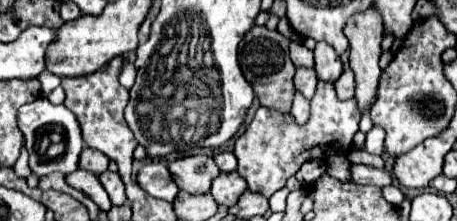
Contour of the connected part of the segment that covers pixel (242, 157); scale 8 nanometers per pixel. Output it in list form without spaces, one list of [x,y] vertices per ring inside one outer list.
[[[320,82],[312,98],[312,116],[304,126],[298,126],[292,116],[272,112],[268,108],[258,108],[254,120],[246,126],[244,134],[236,140],[238,174],[246,180],[248,190],[270,198],[276,190],[284,188],[286,180],[298,172],[298,168],[312,160],[326,160],[332,154],[348,154],[352,146],[352,136],[358,132],[358,122],[362,114],[352,100],[338,100],[334,84]]]

